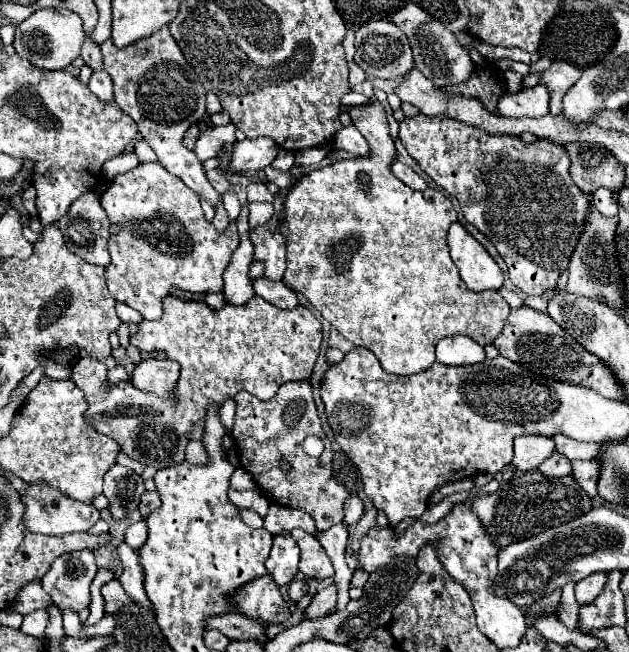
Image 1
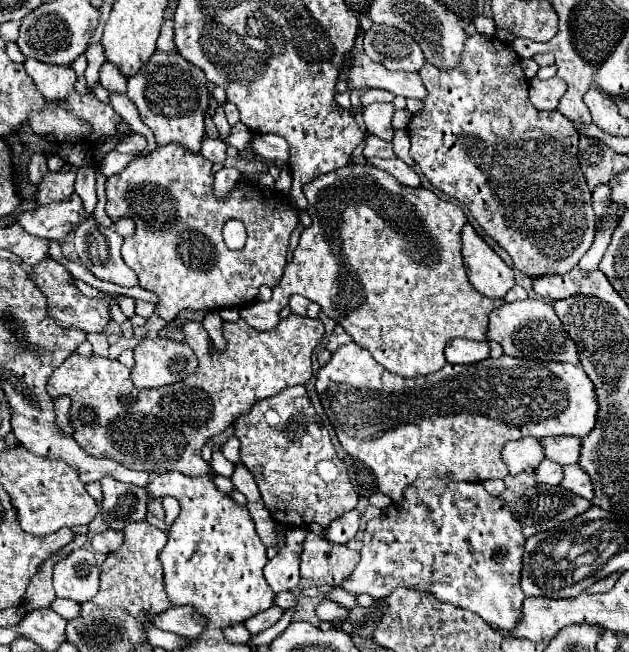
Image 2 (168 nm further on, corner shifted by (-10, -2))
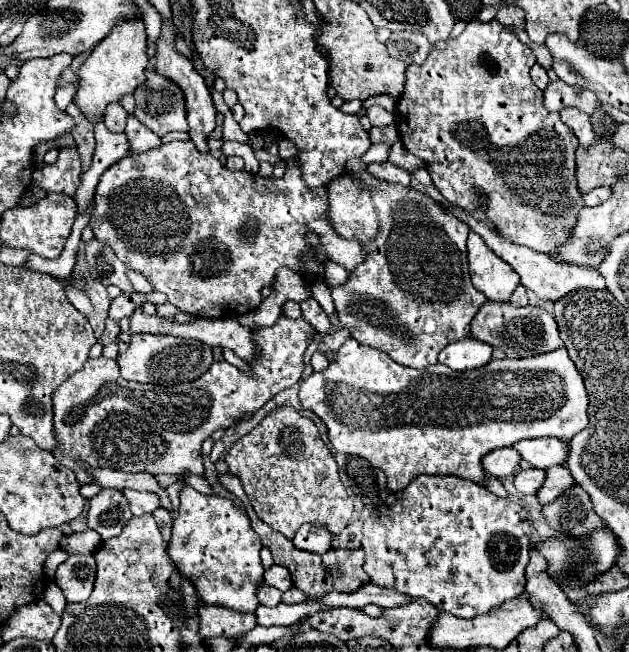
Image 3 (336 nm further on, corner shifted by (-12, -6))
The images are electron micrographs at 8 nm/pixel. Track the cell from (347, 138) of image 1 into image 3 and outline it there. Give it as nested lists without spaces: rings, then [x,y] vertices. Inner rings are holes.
[[[396,142],[392,144],[390,152],[388,152],[388,160],[392,160],[394,166],[398,168],[404,168],[408,172],[414,172],[416,168],[424,168],[424,162],[420,158],[416,158],[414,154],[410,154],[402,142]]]

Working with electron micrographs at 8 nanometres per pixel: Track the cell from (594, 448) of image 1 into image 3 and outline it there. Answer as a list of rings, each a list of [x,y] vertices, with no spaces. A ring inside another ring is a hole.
[[[556,438],[520,440],[520,444],[514,444],[514,448],[526,462],[542,470],[564,464],[568,460],[568,446]]]

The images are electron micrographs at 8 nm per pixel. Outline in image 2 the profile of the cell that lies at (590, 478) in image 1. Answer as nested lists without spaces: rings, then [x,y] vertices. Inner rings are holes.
[[[572,464],[572,466],[564,466],[562,468],[564,472],[564,478],[560,482],[560,486],[576,496],[582,496],[586,500],[592,500],[594,498],[594,490],[592,490],[592,482],[590,482],[590,476],[578,466],[578,464]]]

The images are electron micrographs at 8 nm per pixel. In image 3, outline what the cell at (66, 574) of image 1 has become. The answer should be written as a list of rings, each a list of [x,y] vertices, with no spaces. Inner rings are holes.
[[[70,556],[56,570],[56,584],[62,588],[68,602],[88,600],[94,590],[94,580],[94,556]]]

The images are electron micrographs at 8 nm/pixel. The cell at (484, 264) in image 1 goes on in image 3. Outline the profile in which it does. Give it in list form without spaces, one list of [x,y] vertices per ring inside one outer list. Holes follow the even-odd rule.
[[[476,232],[468,234],[468,266],[472,284],[484,292],[488,300],[508,302],[514,288],[520,284],[520,278],[508,268],[508,262],[496,256]]]

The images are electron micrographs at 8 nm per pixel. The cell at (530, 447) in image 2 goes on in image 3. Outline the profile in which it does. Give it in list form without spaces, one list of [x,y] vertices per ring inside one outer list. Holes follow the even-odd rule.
[[[498,448],[496,452],[490,452],[484,456],[484,468],[498,478],[508,478],[518,472],[520,454],[514,448]]]

